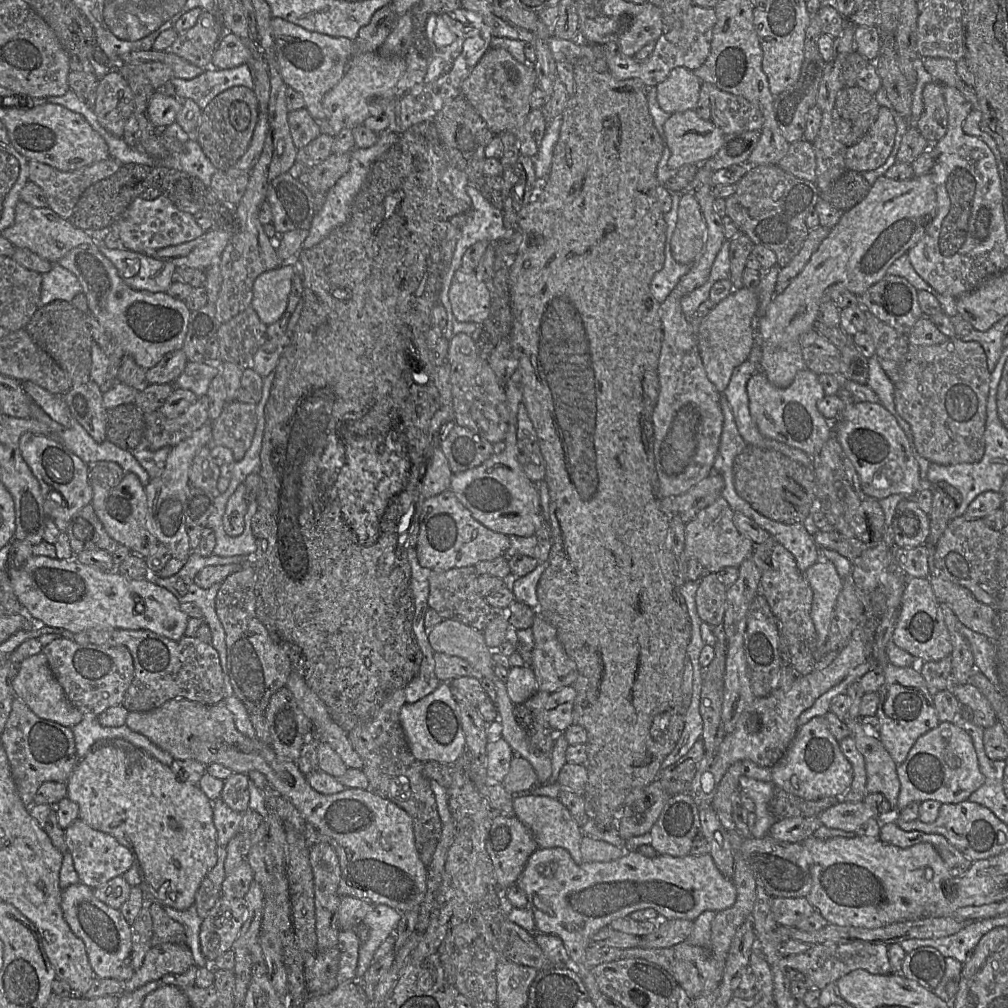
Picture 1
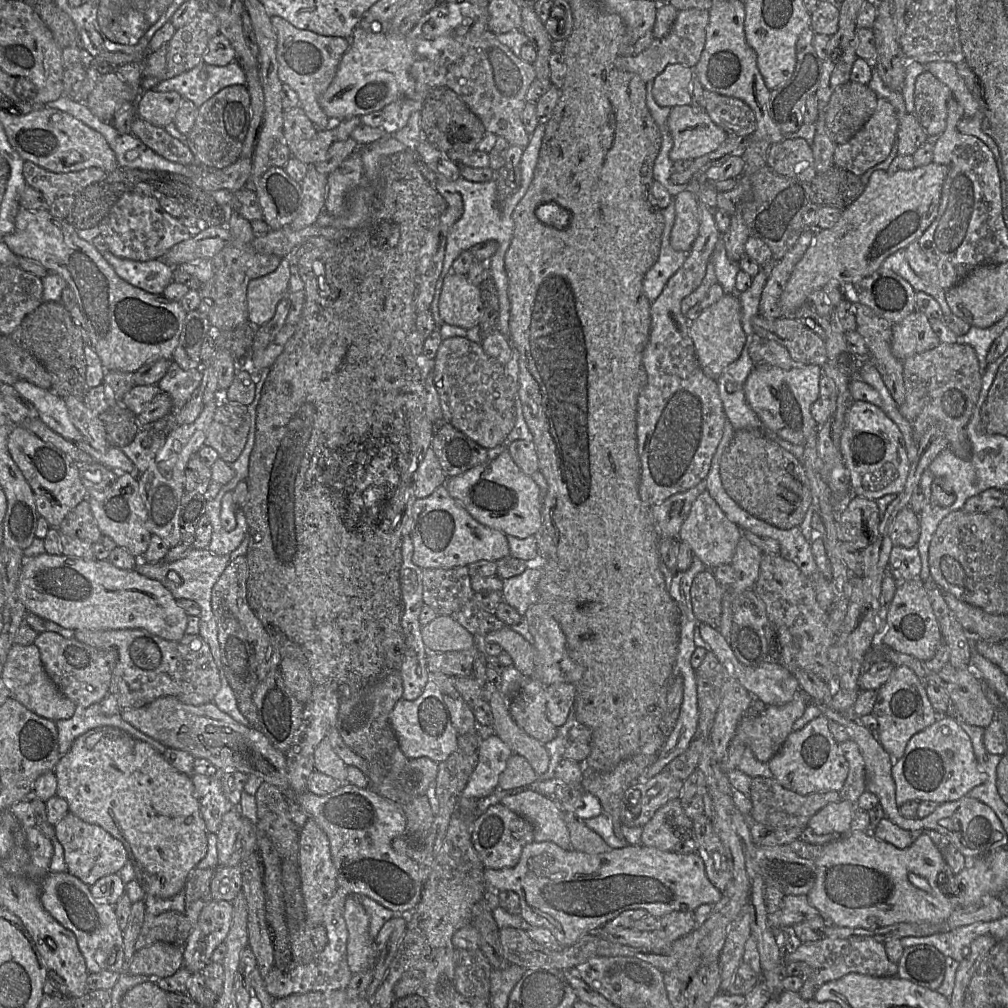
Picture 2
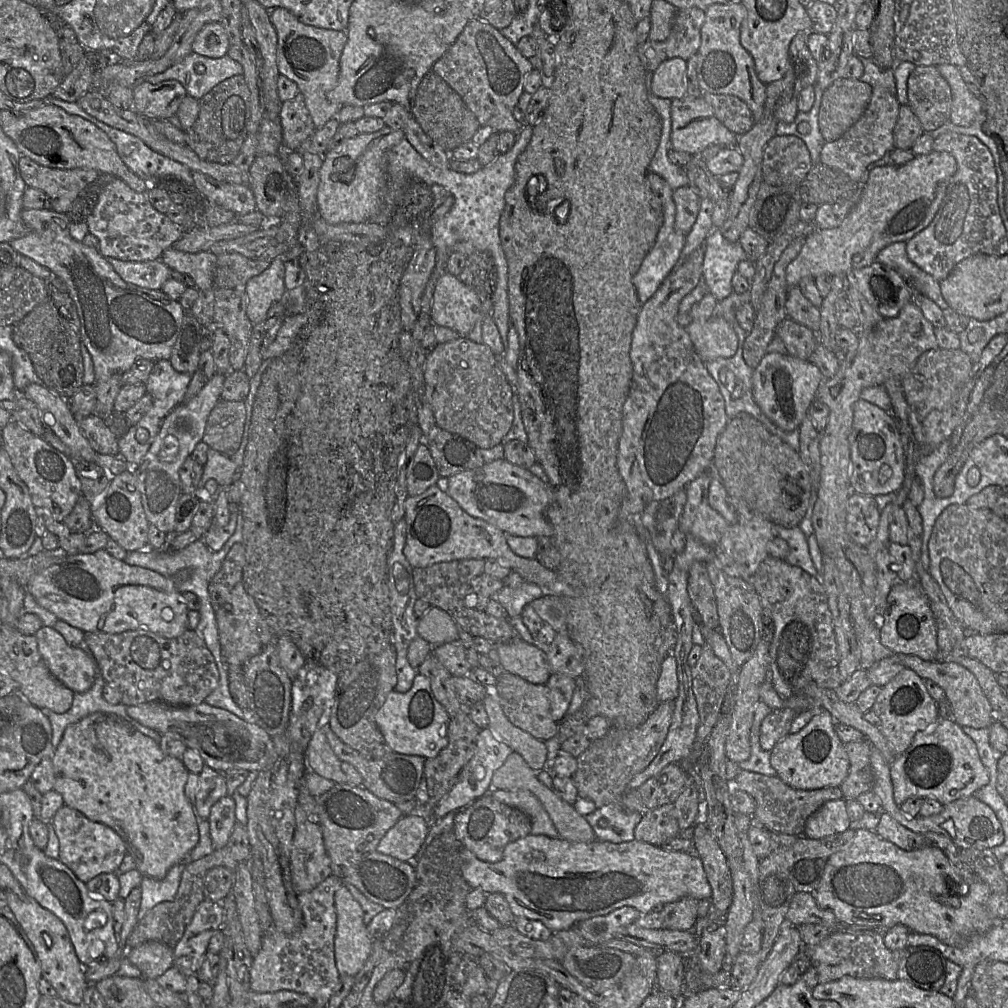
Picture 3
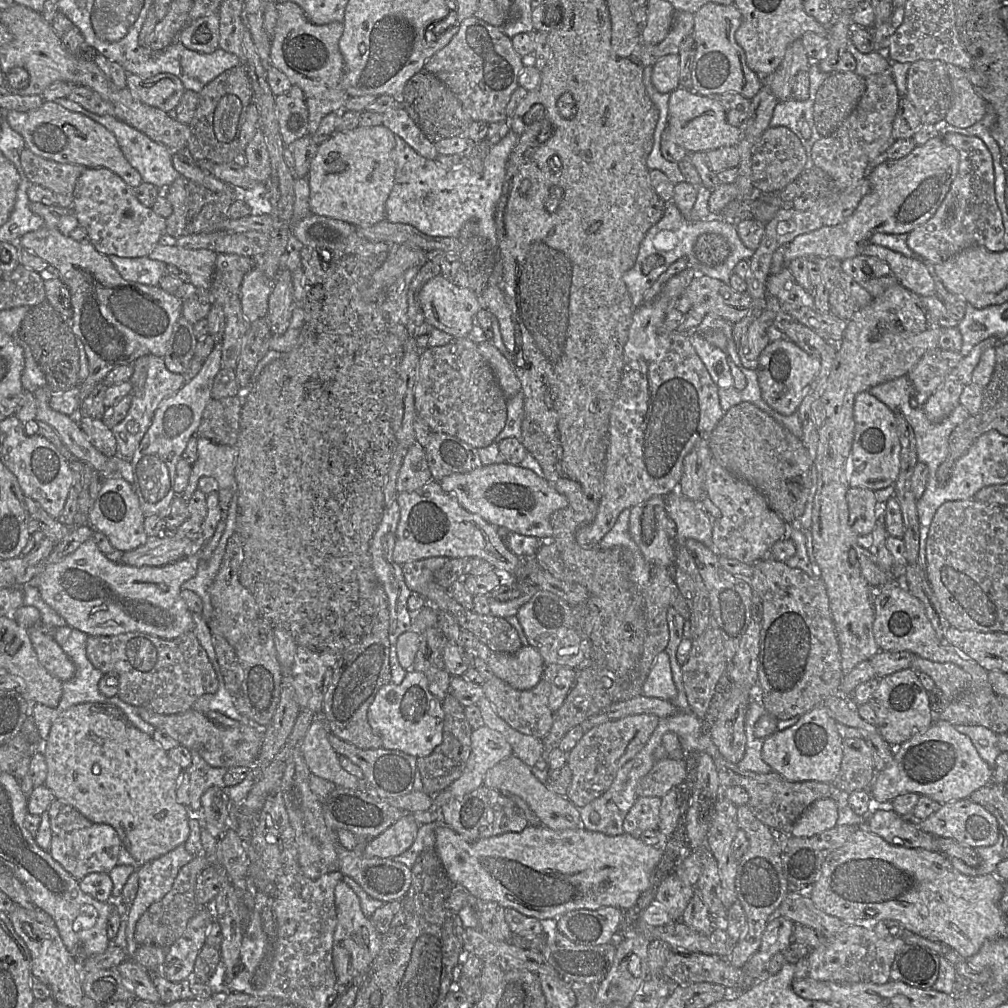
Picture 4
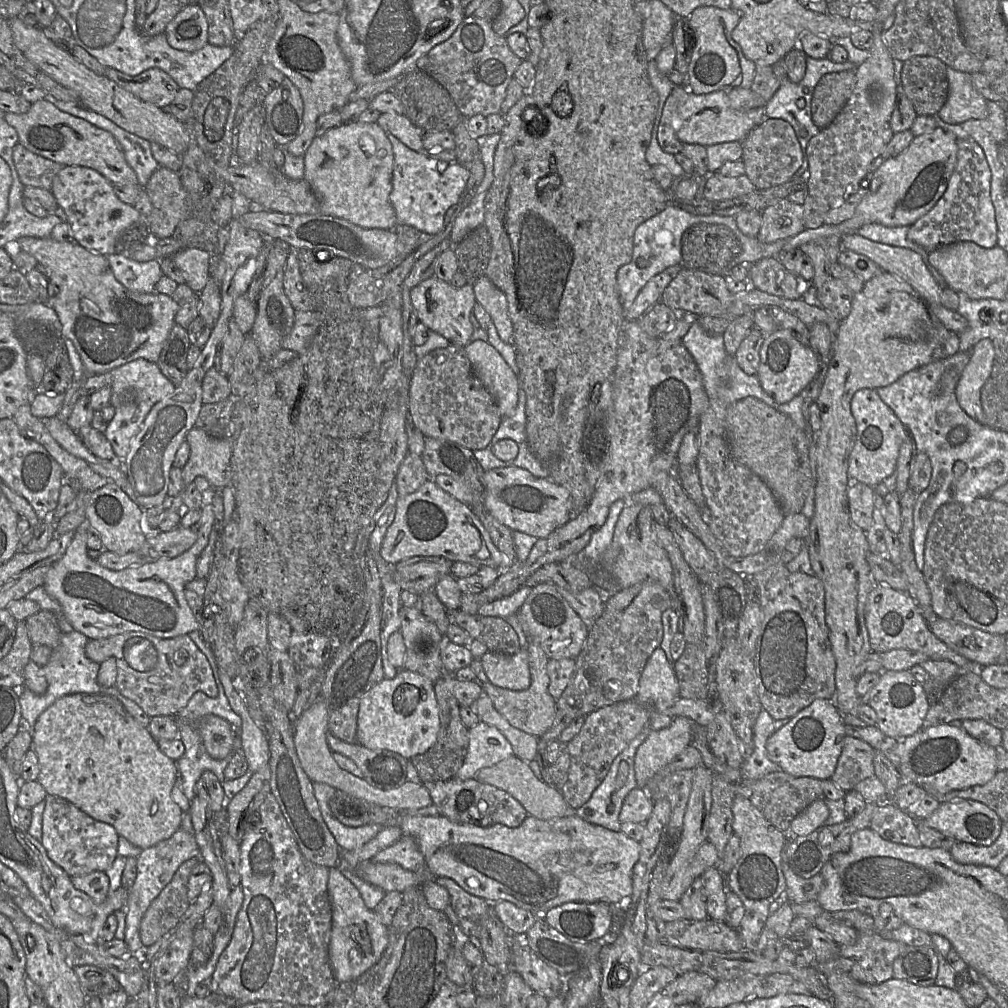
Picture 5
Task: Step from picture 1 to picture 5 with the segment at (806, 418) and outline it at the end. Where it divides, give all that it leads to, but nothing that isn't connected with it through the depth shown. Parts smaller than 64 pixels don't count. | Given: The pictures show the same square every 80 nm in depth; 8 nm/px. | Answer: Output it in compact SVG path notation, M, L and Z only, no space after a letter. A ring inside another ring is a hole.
M777 329L765 336L760 348L757 376L763 390L777 403L792 400L803 391L819 371L819 359L810 346L801 344L787 330Z

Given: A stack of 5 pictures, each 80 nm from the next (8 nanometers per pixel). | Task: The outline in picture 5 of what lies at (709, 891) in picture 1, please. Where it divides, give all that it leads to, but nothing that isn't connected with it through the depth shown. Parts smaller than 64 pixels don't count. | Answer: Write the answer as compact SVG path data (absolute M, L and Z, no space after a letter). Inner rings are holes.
M575 812L560 818L542 820L528 815L522 824L511 828L503 824L480 827L472 824L461 824L449 820L445 816L412 816L399 814L394 821L402 830L403 836L413 837L424 857L427 869L438 877L446 877L455 881L466 892L490 902L508 901L516 906L530 911L534 915L542 915L548 910L568 902L608 903L623 905L632 893L633 867L639 859L640 844L620 832L608 830L602 826L589 823L580 818Z

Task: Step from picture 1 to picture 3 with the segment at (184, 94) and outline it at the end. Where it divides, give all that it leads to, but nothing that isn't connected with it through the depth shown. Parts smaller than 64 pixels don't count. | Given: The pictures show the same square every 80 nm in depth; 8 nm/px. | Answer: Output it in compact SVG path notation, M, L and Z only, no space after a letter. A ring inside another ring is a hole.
M192 52L164 72L145 79L149 83L176 80L188 95L199 100L218 83L235 75L243 75L243 68L228 55L208 58Z

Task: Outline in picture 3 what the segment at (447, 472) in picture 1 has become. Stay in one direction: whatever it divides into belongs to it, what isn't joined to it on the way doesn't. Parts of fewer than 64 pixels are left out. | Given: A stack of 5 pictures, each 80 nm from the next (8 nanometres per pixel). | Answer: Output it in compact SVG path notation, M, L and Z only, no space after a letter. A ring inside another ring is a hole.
M420 444L406 469L409 496L425 492L429 487L436 485L440 478L429 448Z

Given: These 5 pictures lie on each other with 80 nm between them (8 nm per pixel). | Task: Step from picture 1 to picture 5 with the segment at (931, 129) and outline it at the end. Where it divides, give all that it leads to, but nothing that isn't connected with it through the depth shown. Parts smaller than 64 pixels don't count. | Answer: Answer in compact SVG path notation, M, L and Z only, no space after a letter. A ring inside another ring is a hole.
M911 57L903 62L901 87L917 115L934 117L948 98L947 66L936 57Z

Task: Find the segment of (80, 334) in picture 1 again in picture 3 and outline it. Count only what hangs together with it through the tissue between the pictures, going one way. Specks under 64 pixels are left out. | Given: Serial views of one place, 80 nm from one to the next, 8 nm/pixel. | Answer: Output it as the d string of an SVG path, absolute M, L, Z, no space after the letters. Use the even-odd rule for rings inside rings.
M48 298L37 305L13 326L13 340L28 353L37 376L52 392L69 399L84 385L78 329L60 314L51 299Z

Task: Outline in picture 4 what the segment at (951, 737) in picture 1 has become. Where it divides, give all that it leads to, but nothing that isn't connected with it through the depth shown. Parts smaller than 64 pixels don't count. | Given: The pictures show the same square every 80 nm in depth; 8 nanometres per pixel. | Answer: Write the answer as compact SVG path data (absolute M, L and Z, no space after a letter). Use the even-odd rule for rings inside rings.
M936 720L924 732L914 735L895 748L893 762L884 771L876 773L868 790L876 805L890 805L897 796L908 792L927 796L944 805L968 798L974 791L991 782L992 774L992 768L981 758L968 736L960 733L949 722Z

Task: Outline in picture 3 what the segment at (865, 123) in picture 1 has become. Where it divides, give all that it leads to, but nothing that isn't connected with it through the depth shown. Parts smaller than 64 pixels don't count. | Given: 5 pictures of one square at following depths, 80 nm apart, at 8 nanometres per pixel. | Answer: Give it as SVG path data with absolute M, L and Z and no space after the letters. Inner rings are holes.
M842 77L823 91L819 127L824 140L839 139L865 112L873 87L861 79Z

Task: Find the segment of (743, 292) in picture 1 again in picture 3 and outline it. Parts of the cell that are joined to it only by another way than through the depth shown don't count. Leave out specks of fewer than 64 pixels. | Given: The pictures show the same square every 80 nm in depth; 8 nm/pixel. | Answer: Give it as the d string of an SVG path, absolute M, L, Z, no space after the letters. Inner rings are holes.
M711 316L704 322L693 321L686 331L704 363L719 357L729 358L737 352L737 334L724 318Z

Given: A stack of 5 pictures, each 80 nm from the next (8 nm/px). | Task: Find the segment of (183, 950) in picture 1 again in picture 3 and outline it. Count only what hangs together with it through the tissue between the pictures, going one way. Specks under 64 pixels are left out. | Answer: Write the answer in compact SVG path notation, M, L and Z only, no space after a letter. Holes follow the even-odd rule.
M147 941L126 949L127 958L142 974L156 979L173 967L173 947L159 941Z

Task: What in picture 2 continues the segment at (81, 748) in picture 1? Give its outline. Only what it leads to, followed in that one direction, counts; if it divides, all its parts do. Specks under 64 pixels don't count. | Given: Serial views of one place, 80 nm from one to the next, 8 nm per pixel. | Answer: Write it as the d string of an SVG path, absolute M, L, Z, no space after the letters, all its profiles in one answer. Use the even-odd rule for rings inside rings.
M100 703L89 707L78 705L71 718L54 722L58 731L59 748L63 754L69 750L73 741L79 736L90 730L105 726L112 726L127 732L132 737L148 743L163 756L167 751L167 747L162 745L161 742L154 740L150 736L134 728L127 721L124 721L121 715L105 715L101 711Z

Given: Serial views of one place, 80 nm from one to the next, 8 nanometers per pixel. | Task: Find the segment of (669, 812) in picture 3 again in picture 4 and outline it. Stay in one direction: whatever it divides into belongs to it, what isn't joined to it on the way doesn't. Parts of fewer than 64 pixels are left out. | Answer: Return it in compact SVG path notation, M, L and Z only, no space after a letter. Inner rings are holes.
M637 797L623 821L625 833L634 835L645 830L658 830L661 798Z

